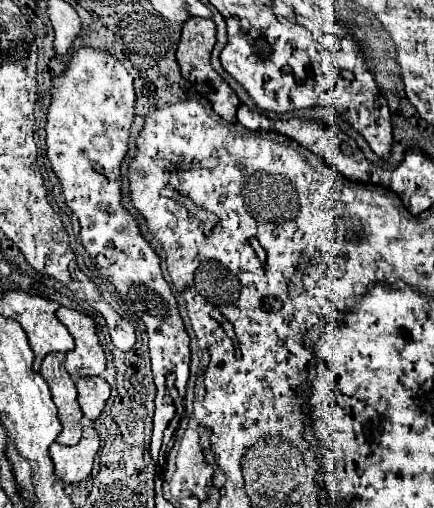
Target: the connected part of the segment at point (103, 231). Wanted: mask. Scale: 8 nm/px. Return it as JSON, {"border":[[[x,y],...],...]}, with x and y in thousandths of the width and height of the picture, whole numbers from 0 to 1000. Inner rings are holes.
{"border":[[[194,91],[166,110],[152,142],[124,154],[120,205],[106,240],[106,283],[120,335],[138,354],[157,409],[166,409],[184,433],[184,469],[221,528],[267,563],[276,583],[300,594],[304,606],[336,606],[327,634],[341,654],[348,728],[362,768],[346,894],[350,902],[364,902],[373,854],[401,823],[399,787],[378,744],[406,736],[401,756],[415,780],[429,776],[438,738],[438,665],[410,618],[406,587],[373,547],[364,500],[323,461],[313,429],[276,402],[276,331],[300,291],[309,209],[309,165],[290,134],[249,102]]]}

